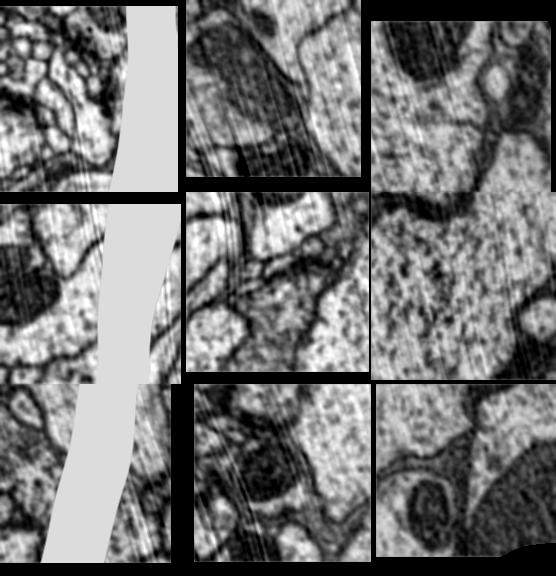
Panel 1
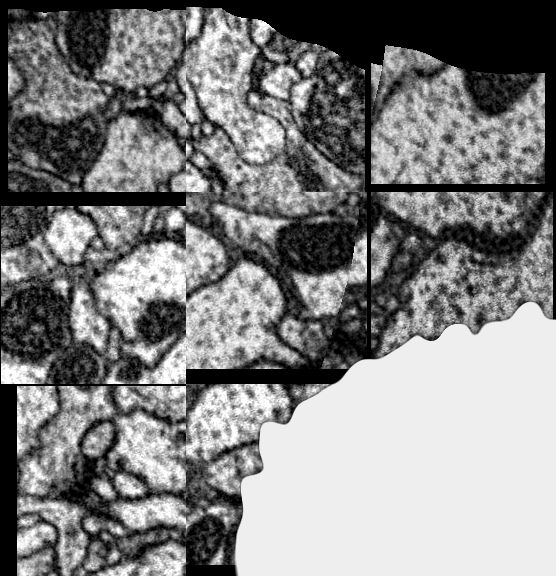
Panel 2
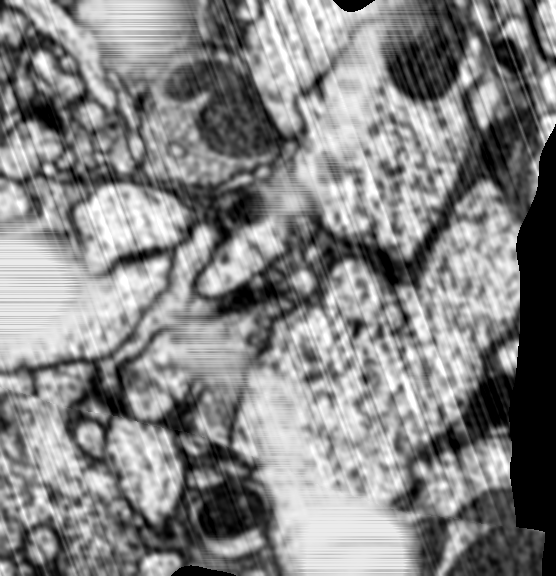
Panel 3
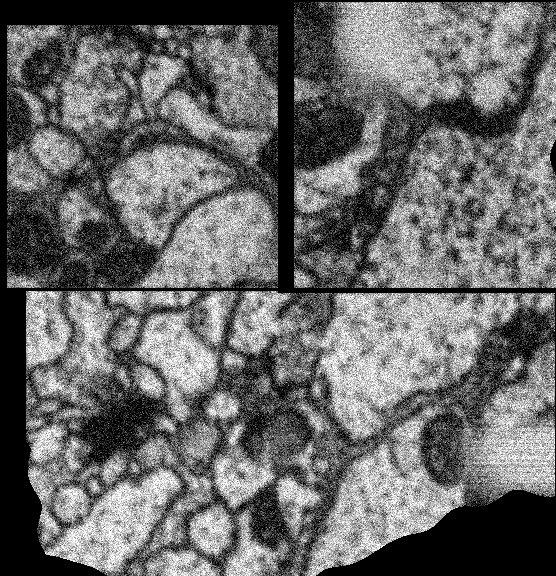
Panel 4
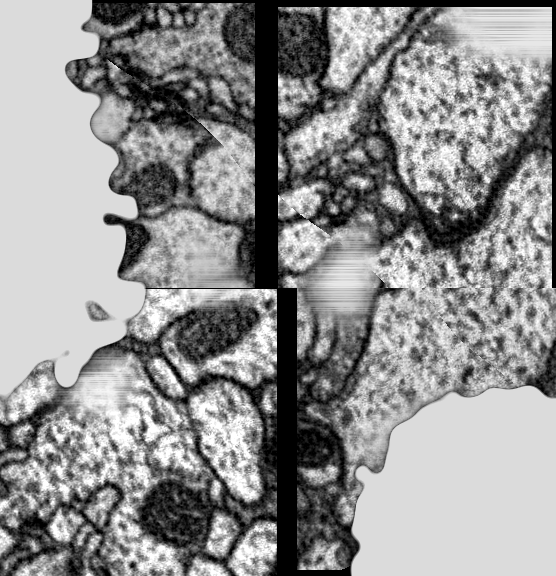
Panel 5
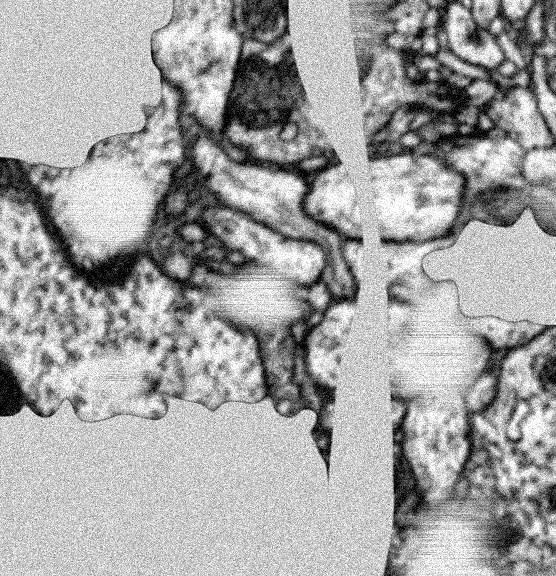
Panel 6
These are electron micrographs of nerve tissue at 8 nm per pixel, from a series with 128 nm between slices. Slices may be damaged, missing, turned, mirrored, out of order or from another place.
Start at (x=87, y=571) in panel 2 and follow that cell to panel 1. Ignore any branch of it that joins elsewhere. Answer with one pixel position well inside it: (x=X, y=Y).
(x=0, y=509)

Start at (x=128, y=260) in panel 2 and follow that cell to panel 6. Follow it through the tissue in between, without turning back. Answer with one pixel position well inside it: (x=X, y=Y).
(x=391, y=197)

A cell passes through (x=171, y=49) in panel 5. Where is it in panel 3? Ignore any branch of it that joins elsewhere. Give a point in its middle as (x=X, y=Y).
(x=203, y=101)

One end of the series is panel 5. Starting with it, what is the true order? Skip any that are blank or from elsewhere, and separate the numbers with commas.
5, 6, 3, 1, 4, 2

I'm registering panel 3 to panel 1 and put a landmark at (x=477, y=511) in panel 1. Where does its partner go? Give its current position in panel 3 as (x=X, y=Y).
(x=444, y=573)

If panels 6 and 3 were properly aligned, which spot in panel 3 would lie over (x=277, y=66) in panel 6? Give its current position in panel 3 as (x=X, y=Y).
(x=203, y=95)

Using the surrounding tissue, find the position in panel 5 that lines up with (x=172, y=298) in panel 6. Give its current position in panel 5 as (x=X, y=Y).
(x=397, y=245)

